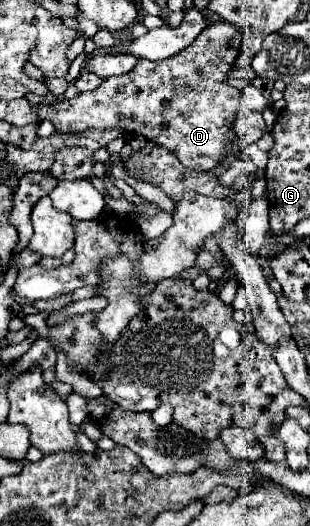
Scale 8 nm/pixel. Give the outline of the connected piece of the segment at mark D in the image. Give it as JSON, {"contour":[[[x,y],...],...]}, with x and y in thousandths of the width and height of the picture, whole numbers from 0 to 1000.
{"contour":[[[706,42],[642,65],[629,84],[577,106],[526,118],[448,114],[429,137],[358,144],[313,171],[255,175],[229,190],[190,186],[177,198],[113,209],[132,228],[165,228],[184,251],[255,255],[281,243],[390,243],[403,255],[461,255],[552,285],[590,316],[668,327],[752,278],[732,240],[771,213],[777,175],[732,160],[732,141],[771,106],[771,91],[771,57],[752,46]]]}

